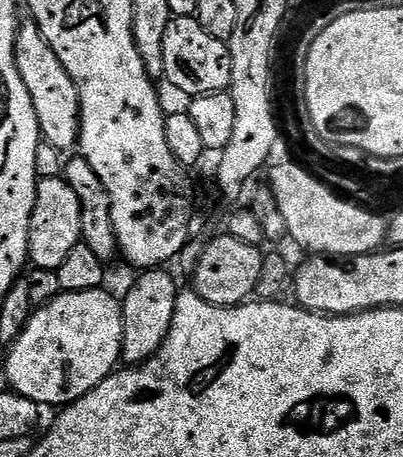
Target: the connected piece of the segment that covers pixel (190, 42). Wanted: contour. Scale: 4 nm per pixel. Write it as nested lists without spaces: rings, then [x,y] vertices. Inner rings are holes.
[[[174,16],[163,34],[164,79],[173,88],[186,92],[186,97],[206,96],[216,92],[229,92],[233,86],[233,67],[228,43],[211,38],[196,16]]]

